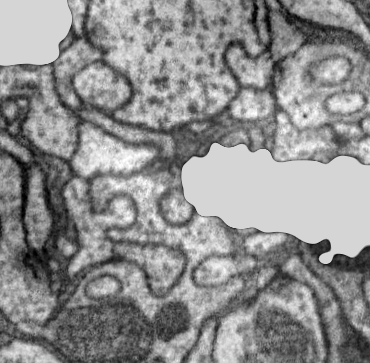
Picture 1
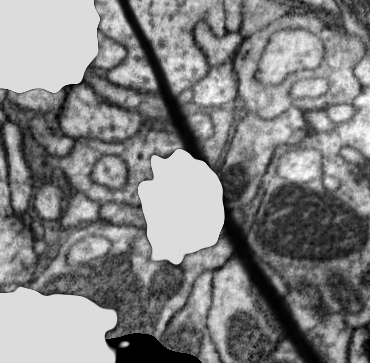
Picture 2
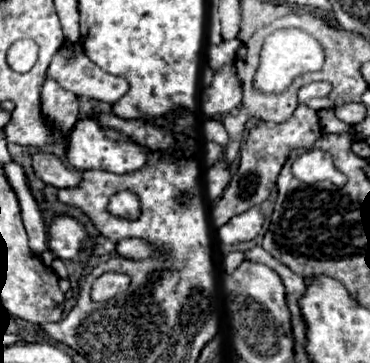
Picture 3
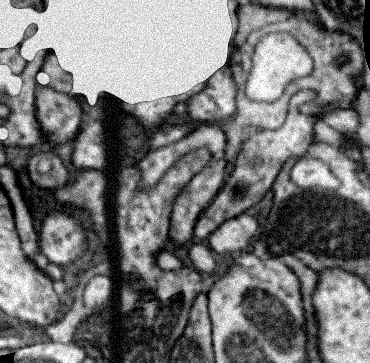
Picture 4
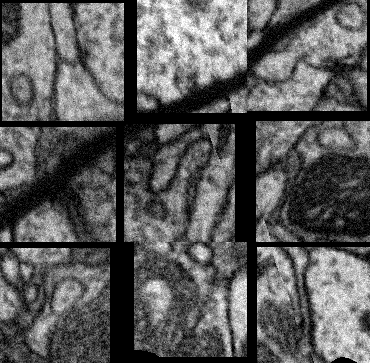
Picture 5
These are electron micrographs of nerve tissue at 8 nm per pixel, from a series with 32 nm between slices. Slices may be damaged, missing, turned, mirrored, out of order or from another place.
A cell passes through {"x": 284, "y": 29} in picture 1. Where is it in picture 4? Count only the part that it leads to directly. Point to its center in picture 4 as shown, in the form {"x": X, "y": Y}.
{"x": 253, "y": 17}

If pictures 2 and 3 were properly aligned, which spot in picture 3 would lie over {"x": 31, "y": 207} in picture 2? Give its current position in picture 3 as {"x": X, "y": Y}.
{"x": 49, "y": 246}

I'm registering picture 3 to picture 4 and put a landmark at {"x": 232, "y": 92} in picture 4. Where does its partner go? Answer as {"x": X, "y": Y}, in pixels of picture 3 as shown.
{"x": 236, "y": 86}

